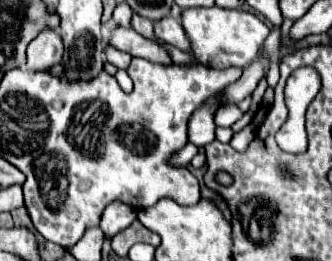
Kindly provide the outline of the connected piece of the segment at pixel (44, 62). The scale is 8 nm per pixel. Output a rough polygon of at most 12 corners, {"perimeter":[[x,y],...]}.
{"perimeter":[[40,32],[28,46],[28,70],[50,72],[62,62],[62,38]]}

